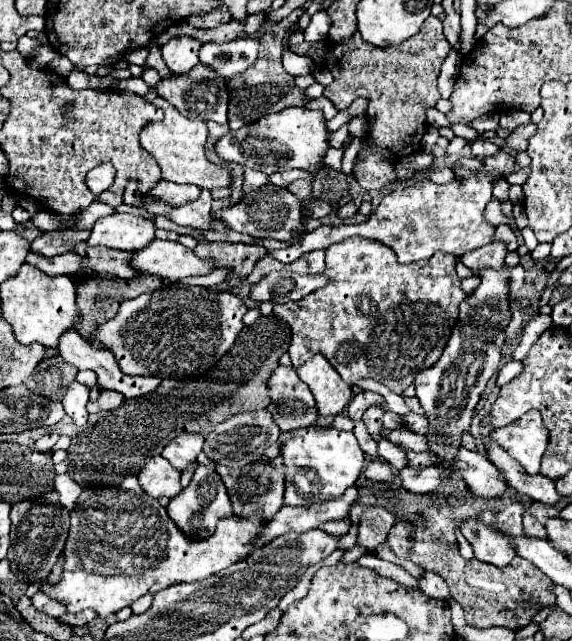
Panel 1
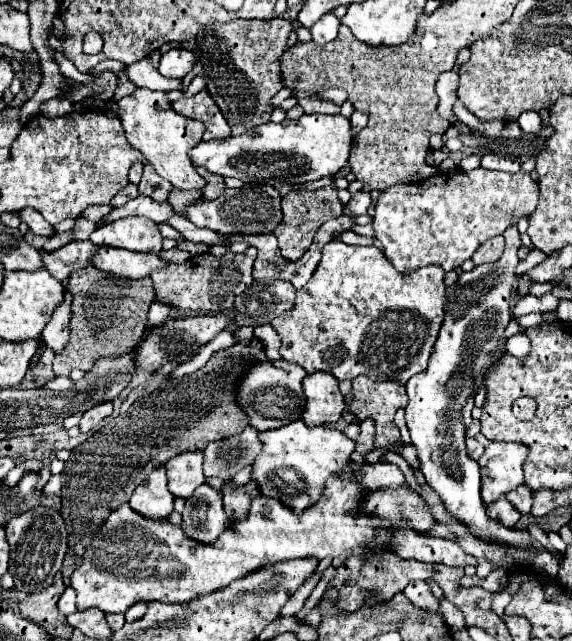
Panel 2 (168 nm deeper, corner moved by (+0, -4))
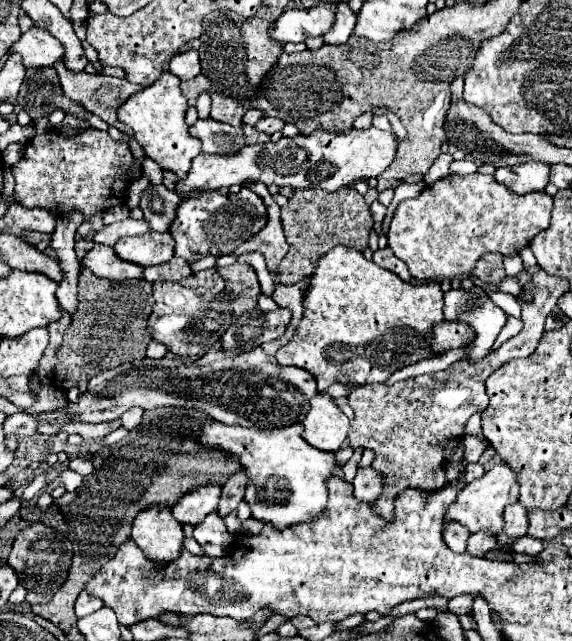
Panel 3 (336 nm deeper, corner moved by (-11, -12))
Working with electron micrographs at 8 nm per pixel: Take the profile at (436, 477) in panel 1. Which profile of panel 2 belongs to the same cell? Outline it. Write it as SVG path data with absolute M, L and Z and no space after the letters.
M390 462L364 464L360 470L354 470L354 476L360 478L360 482L366 488L372 488L372 490L380 490L380 488L408 488L400 468L390 464Z

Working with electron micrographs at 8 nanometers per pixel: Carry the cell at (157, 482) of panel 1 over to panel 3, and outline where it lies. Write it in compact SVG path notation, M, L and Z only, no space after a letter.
M145 508L133 520L131 538L151 562L165 564L183 548L183 526L171 516L171 508Z

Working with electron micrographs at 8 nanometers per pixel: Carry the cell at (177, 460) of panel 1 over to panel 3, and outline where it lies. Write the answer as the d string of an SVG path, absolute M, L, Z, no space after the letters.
M203 484L203 488L197 488L195 492L187 492L187 496L181 496L173 508L175 520L181 524L201 524L203 518L217 508L221 494L219 484Z

